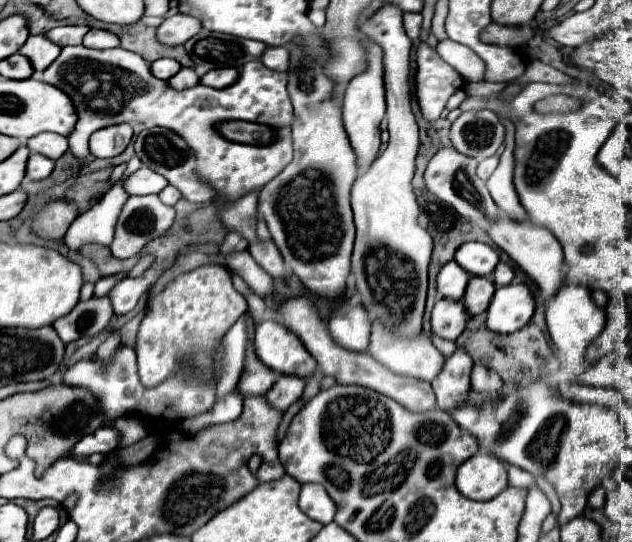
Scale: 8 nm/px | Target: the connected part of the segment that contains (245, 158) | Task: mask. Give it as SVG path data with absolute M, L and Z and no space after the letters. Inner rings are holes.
M77 45L63 47L61 55L41 73L39 79L59 87L73 101L77 123L67 139L69 149L79 161L89 155L87 143L91 133L119 123L145 123L151 119L155 125L175 131L195 151L195 175L201 183L209 185L223 201L235 201L237 197L261 189L293 159L291 131L287 127L293 123L293 105L287 93L287 75L263 67L259 59L245 63L239 71L239 81L225 89L213 89L199 83L191 89L175 91L167 81L157 79L151 73L151 65L133 51L121 47L97 51ZM123 75L131 75L131 85L121 87ZM233 119L281 127L277 135L279 139L266 146L227 141L219 135L217 123Z

